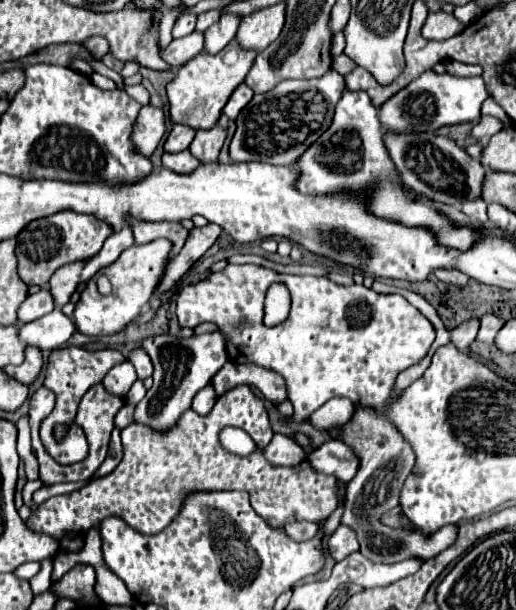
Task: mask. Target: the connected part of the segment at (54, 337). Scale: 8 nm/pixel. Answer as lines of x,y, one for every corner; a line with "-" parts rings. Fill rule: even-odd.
58,308
34,322
18,324
16,328
22,342
36,346
40,350
54,350
62,346
76,330
74,322
68,316
64,316

